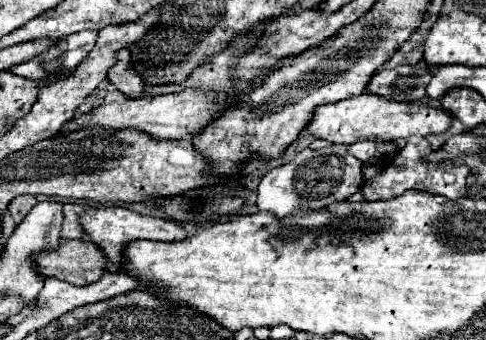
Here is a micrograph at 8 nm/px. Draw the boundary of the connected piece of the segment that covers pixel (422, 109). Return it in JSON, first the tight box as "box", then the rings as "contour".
{"box":[309,92,453,144],"contour":[[[363,92],[359,96],[317,106],[313,120],[309,122],[309,132],[317,138],[325,138],[333,144],[353,144],[359,140],[399,140],[409,136],[429,136],[441,134],[451,126],[453,114],[441,110],[441,106],[415,104],[415,102],[389,102],[387,98],[377,98],[375,94]]]}

